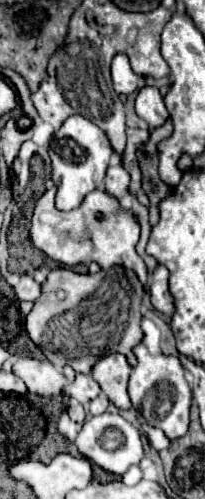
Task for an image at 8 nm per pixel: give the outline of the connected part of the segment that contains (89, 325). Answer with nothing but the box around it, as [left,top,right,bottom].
[25,268,143,374]

